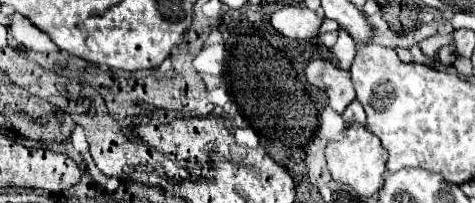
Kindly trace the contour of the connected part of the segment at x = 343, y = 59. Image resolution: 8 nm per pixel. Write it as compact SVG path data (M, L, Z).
M345 30L339 31L338 40L330 51L334 54L341 69L350 70L355 57L356 44Z

